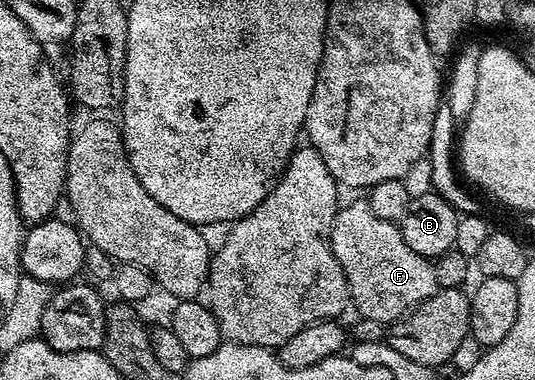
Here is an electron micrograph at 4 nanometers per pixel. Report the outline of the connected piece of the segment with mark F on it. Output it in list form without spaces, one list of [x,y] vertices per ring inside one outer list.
[[[359,198],[352,204],[344,203],[340,207],[339,213],[335,216],[335,224],[331,227],[331,249],[347,279],[350,303],[359,311],[358,315],[362,318],[375,319],[384,326],[390,325],[403,319],[407,313],[419,308],[440,291],[434,263],[428,257],[409,250],[409,246],[405,246],[405,238],[399,233],[399,225],[377,218],[373,210],[369,210],[366,199]]]

